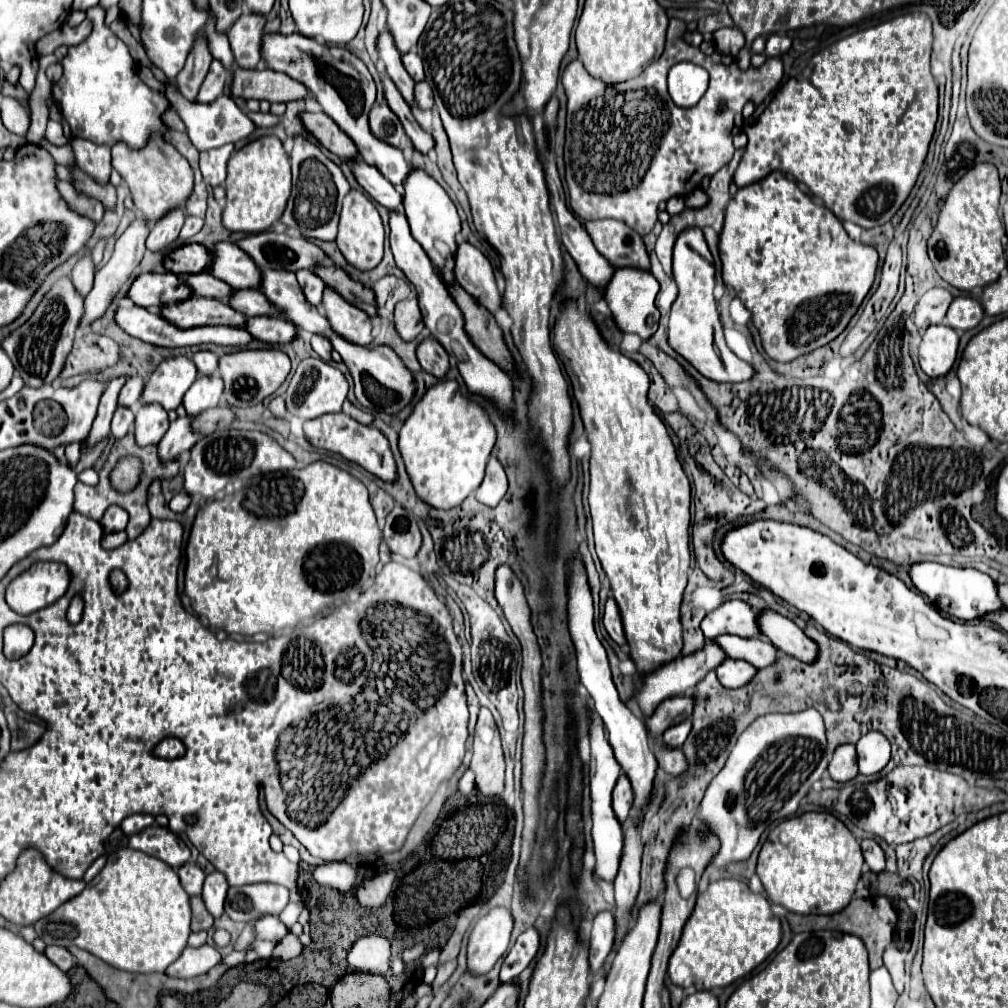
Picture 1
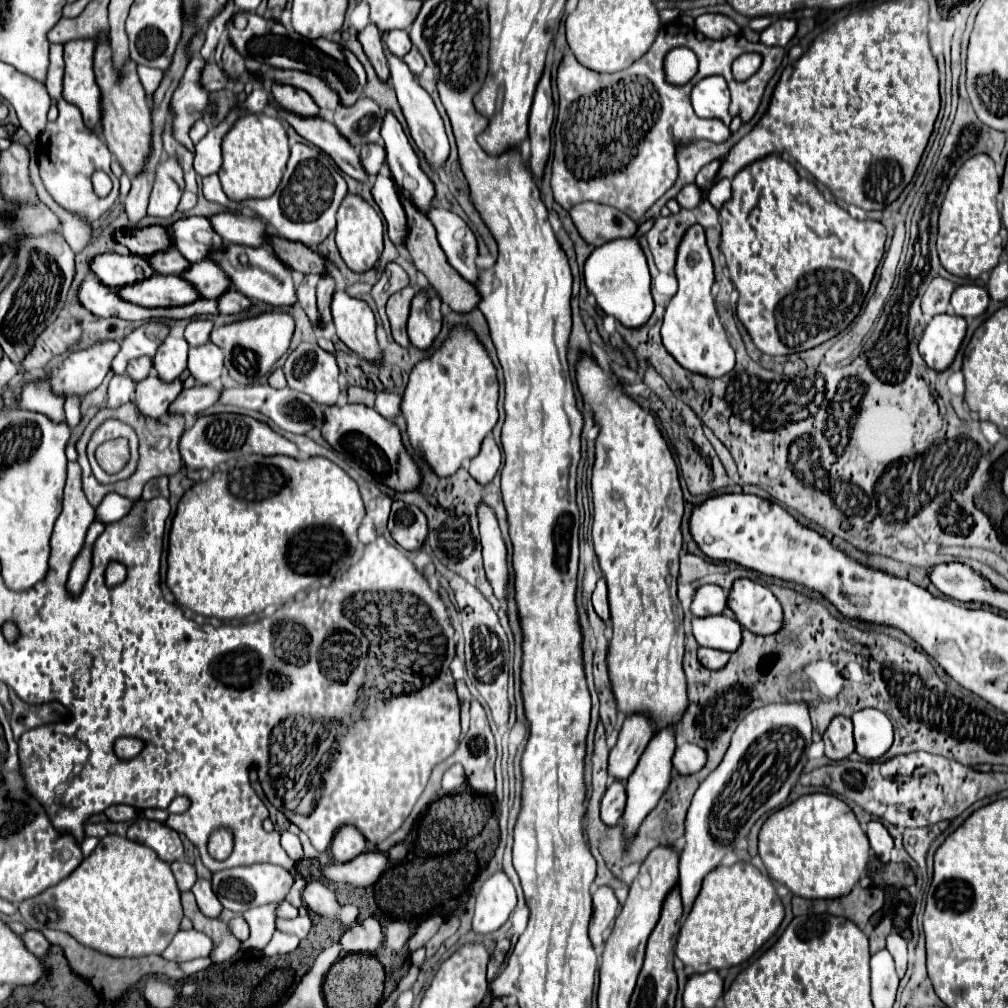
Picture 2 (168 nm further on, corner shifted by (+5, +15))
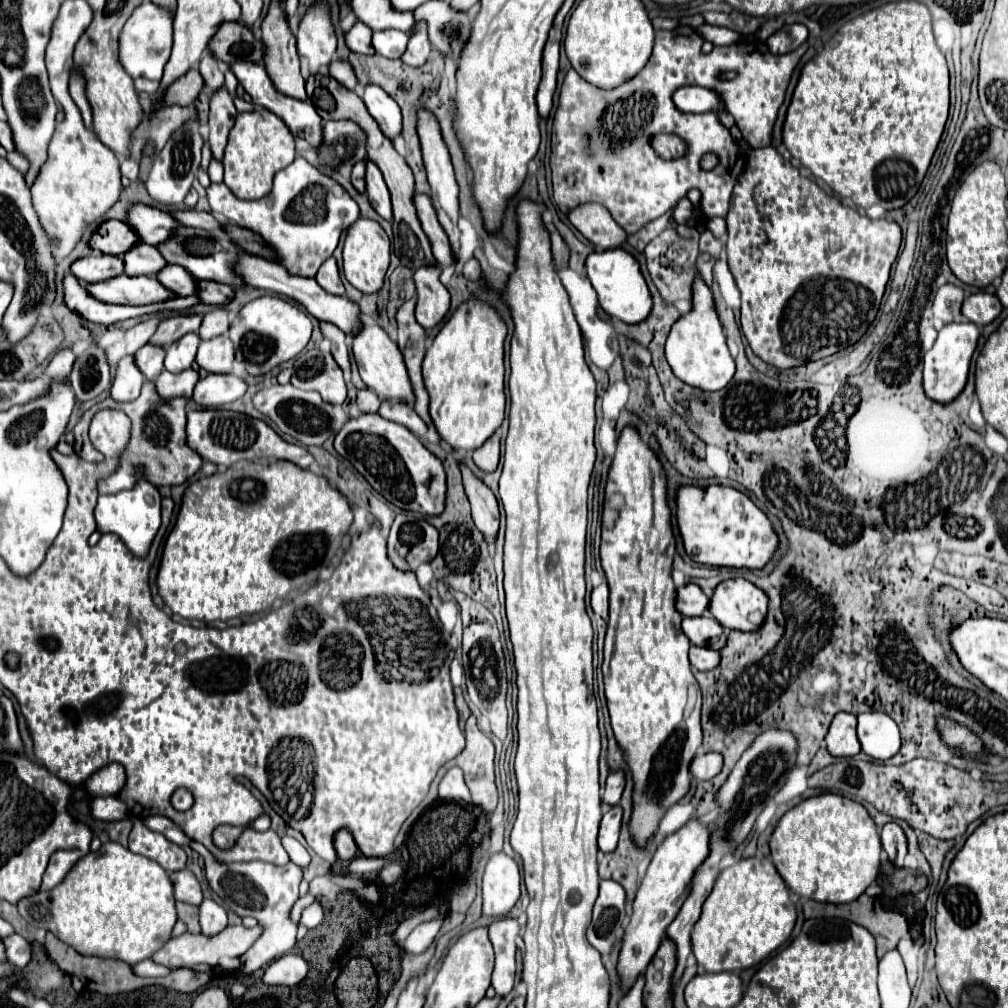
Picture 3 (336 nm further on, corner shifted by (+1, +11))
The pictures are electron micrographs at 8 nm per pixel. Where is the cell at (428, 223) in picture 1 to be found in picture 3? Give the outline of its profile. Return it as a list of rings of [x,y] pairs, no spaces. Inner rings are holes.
[[[367,84],[363,92],[363,102],[389,140],[401,134],[401,110],[383,88],[379,88],[377,84]]]

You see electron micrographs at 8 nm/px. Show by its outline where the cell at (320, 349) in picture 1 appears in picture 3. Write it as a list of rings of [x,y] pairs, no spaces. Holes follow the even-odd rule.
[[[329,258],[329,260],[325,260],[321,264],[315,280],[317,280],[317,284],[323,290],[327,290],[331,294],[337,294],[337,296],[345,294],[345,288],[343,288],[343,282],[339,278],[339,270],[337,270],[337,260],[335,258]]]

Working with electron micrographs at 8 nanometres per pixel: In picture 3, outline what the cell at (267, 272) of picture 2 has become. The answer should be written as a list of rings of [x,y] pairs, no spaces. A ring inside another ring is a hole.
[[[181,226],[165,244],[157,244],[161,256],[165,256],[167,264],[177,264],[185,268],[197,280],[215,280],[223,284],[243,284],[243,280],[233,272],[233,264],[237,254],[241,252],[223,232],[205,232],[201,228],[187,228]]]

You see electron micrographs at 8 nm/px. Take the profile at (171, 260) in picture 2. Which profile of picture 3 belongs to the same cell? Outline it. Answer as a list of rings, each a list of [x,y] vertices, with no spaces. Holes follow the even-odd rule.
[[[145,242],[129,248],[121,258],[125,260],[125,274],[129,276],[155,276],[167,264],[155,246]]]

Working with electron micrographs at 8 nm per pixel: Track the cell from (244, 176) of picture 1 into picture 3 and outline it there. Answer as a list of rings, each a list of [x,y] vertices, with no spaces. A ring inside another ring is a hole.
[[[263,108],[237,114],[223,158],[225,184],[237,198],[257,200],[267,196],[273,186],[275,172],[289,166],[293,160],[295,160],[293,134],[279,116],[273,116],[273,112],[265,112]]]

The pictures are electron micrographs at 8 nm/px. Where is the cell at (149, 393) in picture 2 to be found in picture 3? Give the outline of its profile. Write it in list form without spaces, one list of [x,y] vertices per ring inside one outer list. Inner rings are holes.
[[[187,368],[185,372],[179,372],[179,374],[171,374],[163,370],[161,376],[155,380],[155,384],[157,384],[157,392],[163,398],[175,398],[175,396],[191,398],[197,380],[199,380],[199,374],[193,368]]]

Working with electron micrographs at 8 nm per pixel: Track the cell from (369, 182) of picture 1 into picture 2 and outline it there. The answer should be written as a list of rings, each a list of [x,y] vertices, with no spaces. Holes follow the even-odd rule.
[[[285,110],[281,112],[287,124],[291,124],[307,142],[325,150],[347,176],[369,176],[365,168],[361,168],[357,150],[353,144],[349,144],[349,140],[345,140],[345,136],[341,136],[341,132],[337,132],[337,126],[333,122],[325,118],[301,118]]]

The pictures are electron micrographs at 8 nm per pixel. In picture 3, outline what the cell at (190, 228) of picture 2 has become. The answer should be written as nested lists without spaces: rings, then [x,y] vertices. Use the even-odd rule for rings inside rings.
[[[131,204],[127,208],[125,222],[133,228],[133,232],[137,232],[137,238],[141,242],[153,246],[167,240],[171,236],[171,230],[179,226],[167,212],[161,212],[159,208],[147,204]]]

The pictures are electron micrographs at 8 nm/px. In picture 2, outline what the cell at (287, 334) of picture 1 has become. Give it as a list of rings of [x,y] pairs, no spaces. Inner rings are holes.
[[[229,290],[227,294],[223,294],[219,298],[219,312],[221,314],[239,314],[245,312],[253,306],[253,300],[249,300],[247,296],[241,296],[241,292],[237,290]]]

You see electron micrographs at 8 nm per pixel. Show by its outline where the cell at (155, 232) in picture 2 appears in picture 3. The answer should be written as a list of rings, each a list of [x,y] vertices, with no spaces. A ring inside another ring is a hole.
[[[107,220],[93,232],[93,236],[89,240],[89,248],[91,250],[99,250],[103,254],[121,256],[135,242],[137,242],[137,234],[125,222]]]

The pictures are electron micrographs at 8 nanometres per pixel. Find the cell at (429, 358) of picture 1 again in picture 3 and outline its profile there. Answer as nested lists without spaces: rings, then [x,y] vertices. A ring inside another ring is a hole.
[[[421,266],[415,270],[415,286],[417,286],[417,322],[423,328],[437,326],[449,310],[449,292],[439,282],[441,268],[435,266]]]

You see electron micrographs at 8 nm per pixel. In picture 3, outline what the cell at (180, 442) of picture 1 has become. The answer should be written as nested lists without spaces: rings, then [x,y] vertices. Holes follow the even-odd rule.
[[[207,374],[207,378],[197,382],[193,400],[201,408],[227,410],[225,406],[239,400],[247,388],[247,382],[233,374]]]

